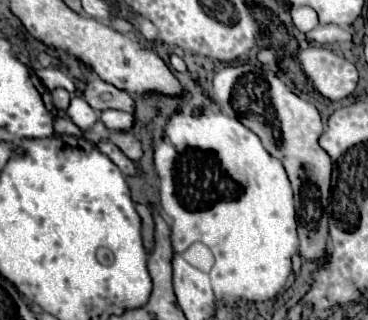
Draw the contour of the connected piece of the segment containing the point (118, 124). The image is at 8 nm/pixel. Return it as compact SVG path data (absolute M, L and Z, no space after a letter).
M108 109L102 113L102 123L114 131L132 131L134 129L134 115Z

